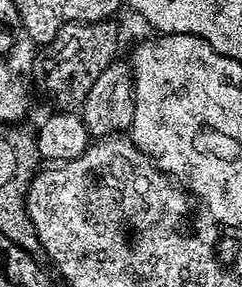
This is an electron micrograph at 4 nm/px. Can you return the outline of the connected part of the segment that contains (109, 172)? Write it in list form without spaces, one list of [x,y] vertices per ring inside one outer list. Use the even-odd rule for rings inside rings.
[[[124,135],[96,139],[81,157],[49,168],[51,169],[38,171],[28,183],[27,212],[33,220],[40,249],[46,252],[46,257],[51,262],[57,258],[61,262],[73,262],[77,250],[84,250],[87,246],[102,247],[101,244],[97,244],[97,236],[104,239],[107,233],[126,225],[125,222],[142,221],[146,219],[147,214],[159,209],[170,207],[184,216],[190,213],[190,193],[157,168],[155,162],[149,156],[145,156],[130,137]]]

